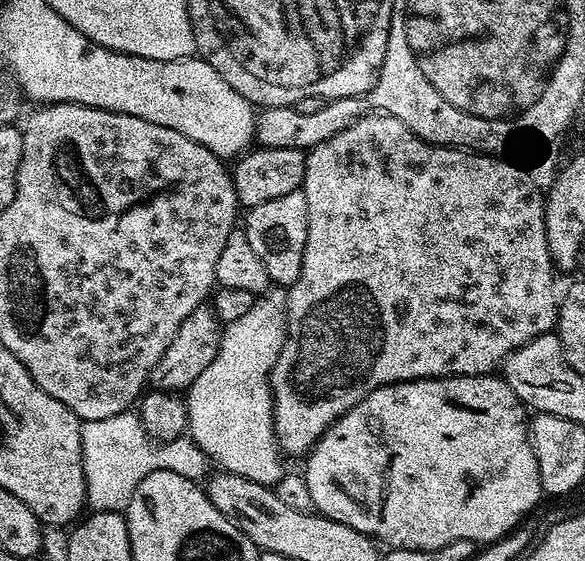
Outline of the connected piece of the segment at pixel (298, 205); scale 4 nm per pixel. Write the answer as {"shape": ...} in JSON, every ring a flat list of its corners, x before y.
{"shape":[[303,190,294,193,286,193,286,197,277,197,275,201,266,201,263,205,251,208,243,216,242,229,246,237,250,237,250,245,254,248,254,253,258,253,262,265,266,265,266,273,273,284,279,285,285,289,291,287,294,281,302,273,302,255,306,253,306,197]]}

